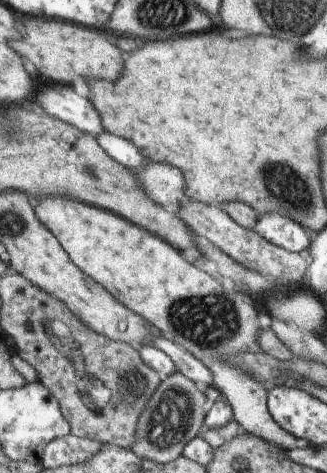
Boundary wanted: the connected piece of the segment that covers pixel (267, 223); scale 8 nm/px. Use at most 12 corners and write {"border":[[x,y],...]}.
{"border":[[257,213],[253,230],[289,252],[309,247],[302,225],[280,213]]}

